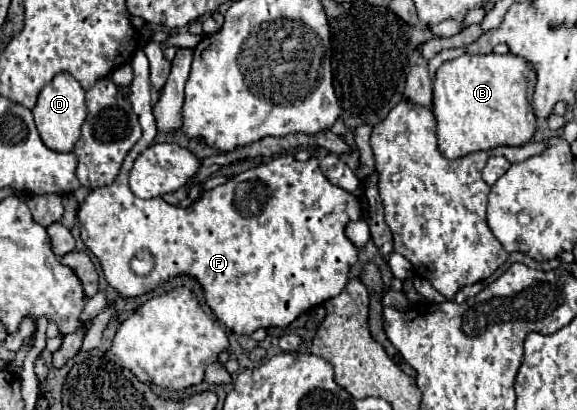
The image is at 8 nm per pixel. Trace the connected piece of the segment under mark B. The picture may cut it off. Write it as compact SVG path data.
M463 55L451 61L445 61L433 81L433 115L437 121L437 139L439 151L445 159L459 159L473 151L491 151L497 145L525 145L535 133L535 115L531 111L531 95L535 85L535 71L531 65L507 55Z

